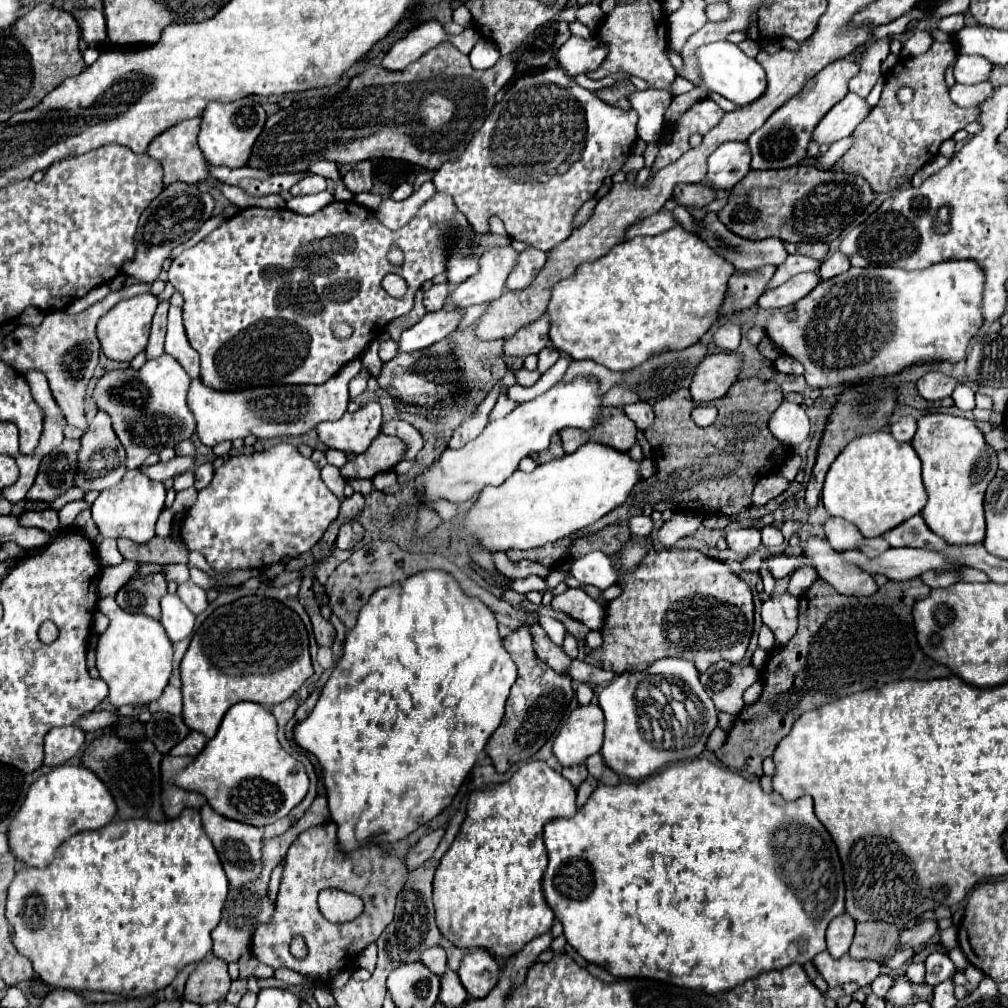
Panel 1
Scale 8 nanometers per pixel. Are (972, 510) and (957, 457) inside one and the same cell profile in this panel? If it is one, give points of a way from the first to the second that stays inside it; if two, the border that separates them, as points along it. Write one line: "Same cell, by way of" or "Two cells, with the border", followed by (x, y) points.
Same cell, by way of (965, 504), (962, 496)

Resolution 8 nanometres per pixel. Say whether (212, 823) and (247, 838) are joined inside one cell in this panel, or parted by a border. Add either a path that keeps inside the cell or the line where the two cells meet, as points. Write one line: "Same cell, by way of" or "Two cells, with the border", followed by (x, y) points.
Same cell, by way of (247, 835)

